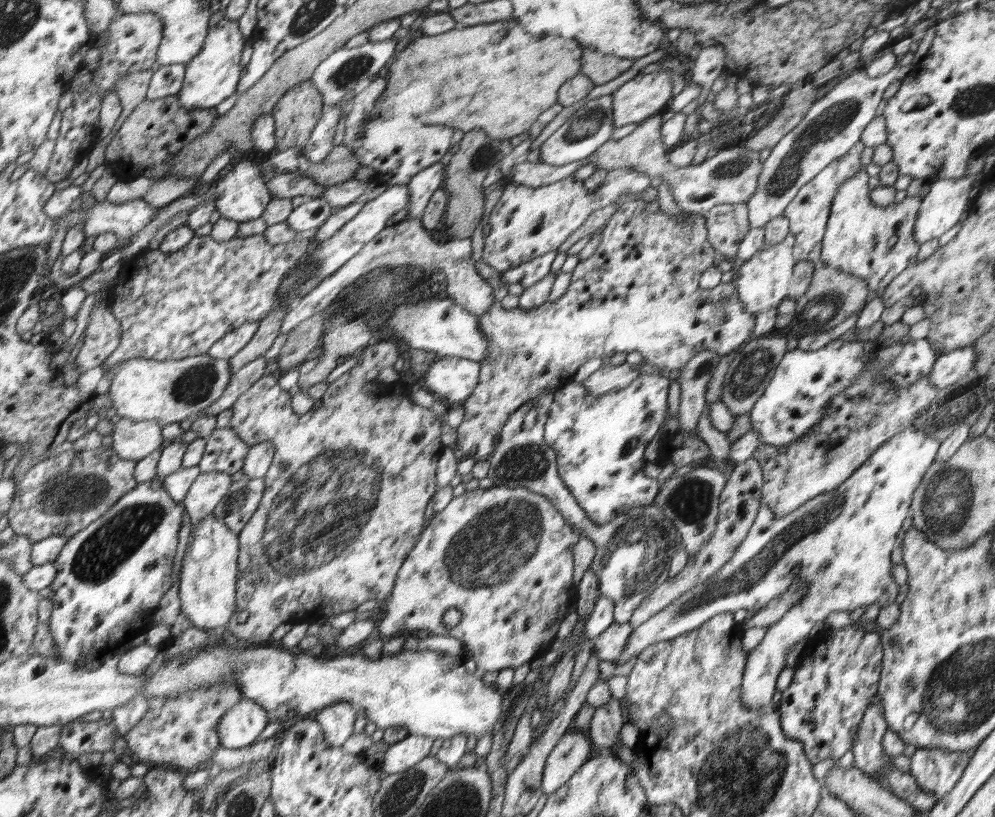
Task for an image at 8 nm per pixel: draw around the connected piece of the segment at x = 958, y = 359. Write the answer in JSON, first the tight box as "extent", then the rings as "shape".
{"extent":[926,346,978,389],"shape":[[[974,346],[958,348],[948,354],[943,354],[937,358],[933,370],[926,377],[930,383],[938,389],[945,389],[957,384],[962,376],[968,375],[968,372],[974,370],[974,364],[978,360],[978,353]]]}

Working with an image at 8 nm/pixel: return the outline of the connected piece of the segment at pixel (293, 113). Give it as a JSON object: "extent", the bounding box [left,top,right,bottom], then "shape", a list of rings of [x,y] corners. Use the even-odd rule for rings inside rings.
{"extent":[271,79,322,154],"shape":[[[310,79],[293,86],[282,96],[271,113],[275,120],[276,149],[299,147],[303,154],[309,146],[312,128],[321,120],[322,97]]]}

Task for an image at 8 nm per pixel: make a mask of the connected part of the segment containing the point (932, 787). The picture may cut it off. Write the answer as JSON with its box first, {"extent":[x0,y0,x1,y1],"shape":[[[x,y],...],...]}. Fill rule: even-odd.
{"extent":[910,748,974,801],"shape":[[[917,748],[910,758],[910,774],[918,786],[931,792],[939,801],[944,798],[963,776],[974,750],[948,751],[938,748]]]}

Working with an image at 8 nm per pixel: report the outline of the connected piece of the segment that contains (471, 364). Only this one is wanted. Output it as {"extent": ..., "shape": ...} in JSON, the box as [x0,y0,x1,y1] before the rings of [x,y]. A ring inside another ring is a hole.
{"extent":[424,357,480,407],"shape":[[[440,357],[436,360],[424,378],[424,388],[433,393],[443,396],[452,407],[462,405],[464,400],[470,396],[472,390],[476,390],[480,380],[480,364],[468,358]]]}

